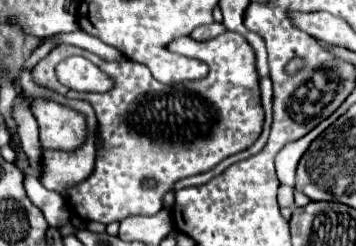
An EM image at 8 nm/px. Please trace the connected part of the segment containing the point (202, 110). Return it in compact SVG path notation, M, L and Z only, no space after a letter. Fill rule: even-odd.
M224 31L210 41L194 41L190 37L176 39L169 50L202 63L214 63L214 79L204 77L182 83L160 83L148 67L122 59L120 63L102 61L98 55L70 45L54 47L34 69L34 83L52 89L68 99L88 101L100 123L100 145L96 147L96 165L88 179L66 187L66 199L72 211L84 221L112 223L130 215L156 215L162 211L164 195L178 179L204 173L222 159L248 149L262 131L264 111L260 105L258 75L254 67L252 47L232 31ZM178 43L178 45L174 45ZM72 55L90 59L98 69L112 77L114 87L100 95L84 95L60 87L54 77L54 61ZM212 123L212 127L208 127ZM142 179L156 179L156 189L144 191Z

